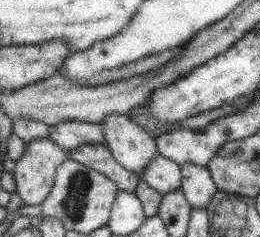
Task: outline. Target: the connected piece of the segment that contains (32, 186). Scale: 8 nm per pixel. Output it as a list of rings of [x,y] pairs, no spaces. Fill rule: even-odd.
[[[51,137],[34,139],[26,146],[23,157],[16,161],[16,193],[25,205],[43,205],[56,184],[58,167],[69,159],[70,154]]]

